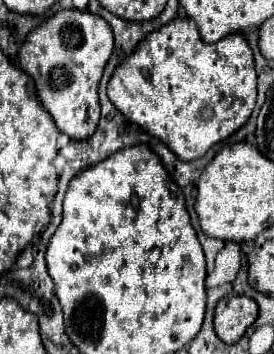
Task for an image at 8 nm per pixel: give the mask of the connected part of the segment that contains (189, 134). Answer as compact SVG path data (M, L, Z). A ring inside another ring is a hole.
M173 19L155 33L149 33L131 57L121 63L107 85L107 95L113 105L133 123L159 137L181 161L193 161L203 157L215 143L227 139L249 119L257 99L257 73L253 65L253 51L245 41L244 32L231 33L219 39L215 45L203 43L195 21Z

